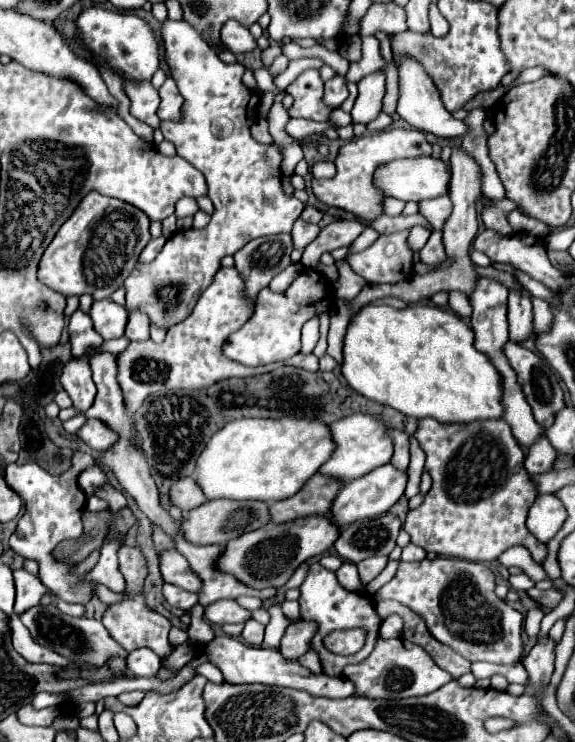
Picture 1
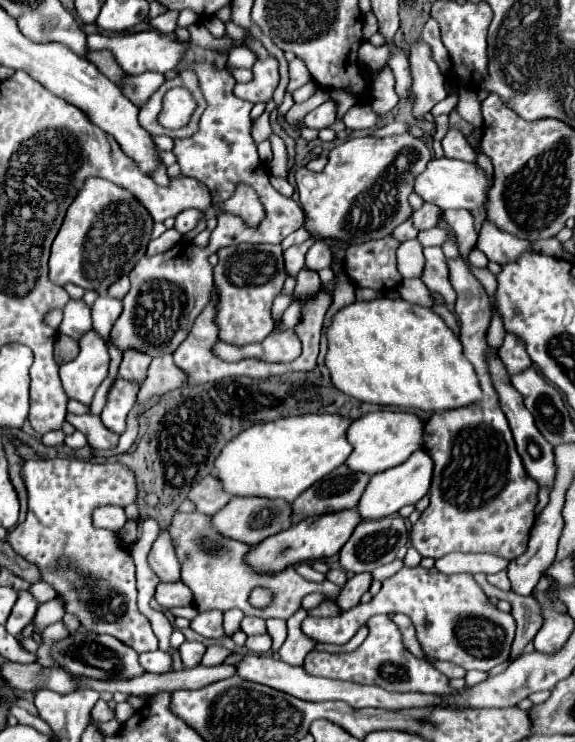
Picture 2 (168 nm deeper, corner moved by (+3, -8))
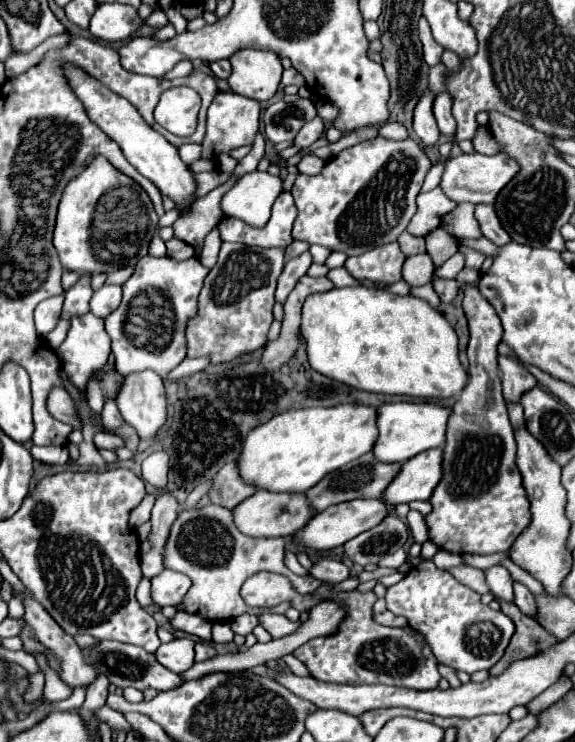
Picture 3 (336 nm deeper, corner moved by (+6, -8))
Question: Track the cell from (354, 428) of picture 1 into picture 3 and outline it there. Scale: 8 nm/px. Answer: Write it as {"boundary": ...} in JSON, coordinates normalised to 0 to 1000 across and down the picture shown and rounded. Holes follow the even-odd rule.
{"boundary":[[[687,542],[666,544],[659,550],[659,593],[649,604],[656,620],[670,623],[704,623],[729,609],[746,604],[763,604],[774,598],[777,566],[784,561],[784,550],[760,542]]]}

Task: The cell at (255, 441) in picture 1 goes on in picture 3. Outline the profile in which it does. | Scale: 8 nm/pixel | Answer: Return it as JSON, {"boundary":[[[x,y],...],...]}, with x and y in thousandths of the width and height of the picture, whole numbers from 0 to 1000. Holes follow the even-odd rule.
{"boundary":[[[590,544],[579,550],[523,550],[475,561],[433,582],[416,636],[426,650],[468,663],[534,663],[572,636],[649,606],[656,596],[656,550],[635,544]]]}

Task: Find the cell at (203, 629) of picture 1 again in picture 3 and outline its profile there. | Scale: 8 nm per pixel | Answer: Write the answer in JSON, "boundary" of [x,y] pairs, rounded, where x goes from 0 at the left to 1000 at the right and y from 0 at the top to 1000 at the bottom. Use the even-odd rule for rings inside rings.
{"boundary":[[[249,778],[237,794],[237,806],[247,818],[270,815],[263,809],[263,784],[261,780]]]}

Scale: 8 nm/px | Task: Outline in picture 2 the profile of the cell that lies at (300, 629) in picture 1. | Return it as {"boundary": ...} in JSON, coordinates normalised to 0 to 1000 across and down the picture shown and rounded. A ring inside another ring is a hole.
{"boundary":[[[699,765],[685,776],[671,779],[664,795],[640,811],[623,814],[612,822],[584,833],[543,833],[536,830],[525,838],[525,852],[550,863],[570,868],[602,868],[626,844],[633,844],[654,827],[706,827],[720,846],[727,865],[744,887],[779,889],[810,903],[856,903],[887,884],[887,871],[894,863],[894,833],[870,825],[828,787],[824,776],[814,771],[803,774],[772,774],[758,765]]]}

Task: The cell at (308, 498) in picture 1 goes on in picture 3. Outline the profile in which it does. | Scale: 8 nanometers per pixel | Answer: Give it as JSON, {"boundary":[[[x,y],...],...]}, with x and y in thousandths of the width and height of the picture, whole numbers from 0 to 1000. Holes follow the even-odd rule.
{"boundary":[[[645,609],[600,625],[600,631],[565,642],[565,647],[558,647],[558,652],[551,652],[551,658],[541,658],[534,663],[537,677],[544,679],[548,690],[558,690],[579,679],[593,679],[593,677],[607,677],[617,671],[663,671],[670,658],[680,652],[680,647],[694,639],[697,633],[697,623],[687,625],[673,625],[673,623],[659,623]]]}

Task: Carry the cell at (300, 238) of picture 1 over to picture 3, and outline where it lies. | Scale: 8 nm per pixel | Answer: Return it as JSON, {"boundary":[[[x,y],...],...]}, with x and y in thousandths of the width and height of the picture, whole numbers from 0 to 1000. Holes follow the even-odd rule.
{"boundary":[[[537,340],[523,342],[520,350],[499,350],[489,372],[485,372],[485,380],[482,380],[482,394],[478,394],[478,407],[496,407],[496,402],[503,399],[503,394],[510,391],[510,385],[517,383],[517,377],[537,364],[544,348]]]}

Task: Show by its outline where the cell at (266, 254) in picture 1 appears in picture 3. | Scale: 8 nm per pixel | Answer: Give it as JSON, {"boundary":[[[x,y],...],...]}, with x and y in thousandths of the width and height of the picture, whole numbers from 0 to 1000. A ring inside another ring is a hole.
{"boundary":[[[388,326],[381,350],[360,369],[343,402],[343,423],[325,434],[325,480],[357,480],[367,493],[381,493],[440,477],[461,466],[464,447],[475,434],[475,394],[492,358],[492,334],[471,337]]]}

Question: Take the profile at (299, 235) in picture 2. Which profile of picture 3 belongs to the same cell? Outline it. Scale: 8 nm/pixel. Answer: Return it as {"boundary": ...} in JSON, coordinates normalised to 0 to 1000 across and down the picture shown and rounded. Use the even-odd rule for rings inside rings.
{"boundary":[[[513,323],[510,329],[503,329],[503,334],[496,334],[496,348],[499,348],[499,350],[517,348],[517,345],[523,345],[523,342],[527,342],[527,340],[534,340],[534,337],[537,337],[537,329]]]}

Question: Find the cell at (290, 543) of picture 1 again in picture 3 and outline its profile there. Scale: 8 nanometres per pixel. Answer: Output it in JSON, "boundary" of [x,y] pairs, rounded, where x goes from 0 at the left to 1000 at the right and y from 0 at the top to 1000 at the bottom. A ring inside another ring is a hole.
{"boundary":[[[635,671],[635,674],[610,674],[610,677],[600,677],[600,679],[586,679],[583,687],[562,687],[562,690],[551,690],[544,695],[544,701],[523,714],[517,717],[513,722],[513,730],[523,733],[523,736],[537,736],[537,739],[548,739],[548,741],[576,741],[583,736],[593,736],[600,733],[603,728],[624,722],[628,717],[635,714],[645,714],[649,709],[656,709],[670,695],[677,693],[677,682],[659,671]]]}

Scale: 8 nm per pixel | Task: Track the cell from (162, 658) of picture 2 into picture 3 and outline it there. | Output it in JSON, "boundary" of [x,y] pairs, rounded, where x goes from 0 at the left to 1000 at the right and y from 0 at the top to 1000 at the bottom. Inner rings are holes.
{"boundary":[[[304,860],[294,868],[280,868],[270,879],[273,889],[297,906],[322,906],[339,895],[339,865],[332,860]]]}

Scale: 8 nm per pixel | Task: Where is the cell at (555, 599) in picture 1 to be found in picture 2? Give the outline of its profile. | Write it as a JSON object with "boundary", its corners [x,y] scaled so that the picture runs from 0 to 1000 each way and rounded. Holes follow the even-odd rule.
{"boundary":[[[828,774],[824,782],[835,787],[842,801],[849,806],[866,806],[866,809],[883,809],[890,814],[890,830],[897,836],[897,860],[890,868],[890,887],[904,884],[911,871],[932,857],[939,844],[946,841],[943,833],[943,817],[929,803],[904,803],[897,798],[877,798],[856,787],[849,787],[845,774]]]}

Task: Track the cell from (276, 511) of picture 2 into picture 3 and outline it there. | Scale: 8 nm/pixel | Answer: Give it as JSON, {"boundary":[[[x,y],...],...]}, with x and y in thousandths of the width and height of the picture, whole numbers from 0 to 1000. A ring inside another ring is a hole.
{"boundary":[[[450,660],[437,671],[423,674],[419,682],[405,687],[409,706],[412,712],[443,725],[471,725],[471,722],[513,722],[548,693],[541,685],[541,677],[534,674],[530,666],[485,666],[485,663],[468,663],[468,660]]]}

